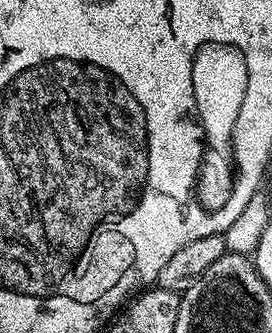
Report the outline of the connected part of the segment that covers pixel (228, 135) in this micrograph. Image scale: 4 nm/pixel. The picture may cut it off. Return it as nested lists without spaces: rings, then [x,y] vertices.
[[[205,43],[192,62],[192,86],[205,149],[202,151],[195,195],[207,212],[222,209],[235,179],[235,137],[239,112],[247,94],[247,62],[231,43]]]

